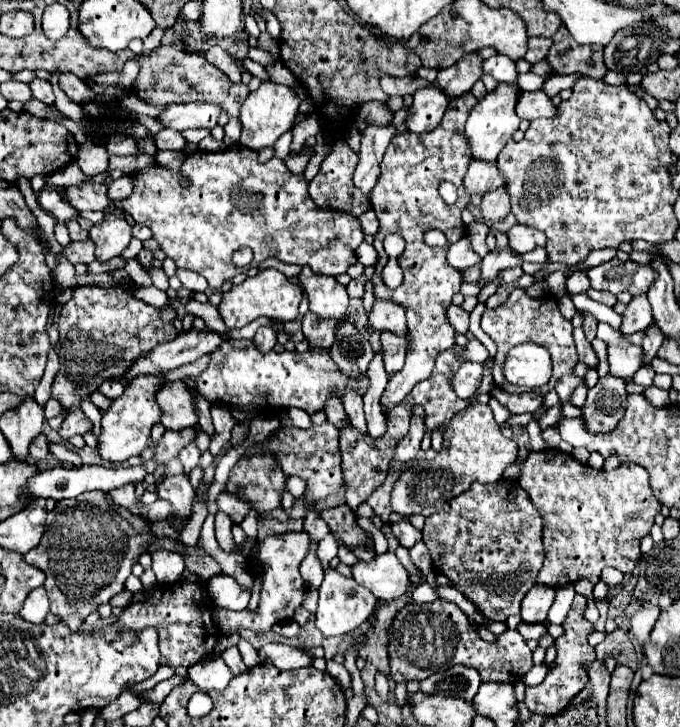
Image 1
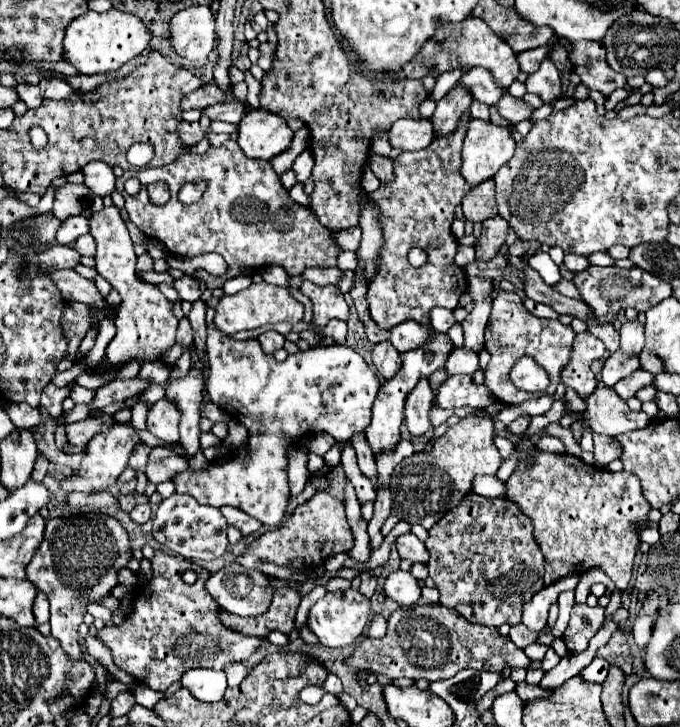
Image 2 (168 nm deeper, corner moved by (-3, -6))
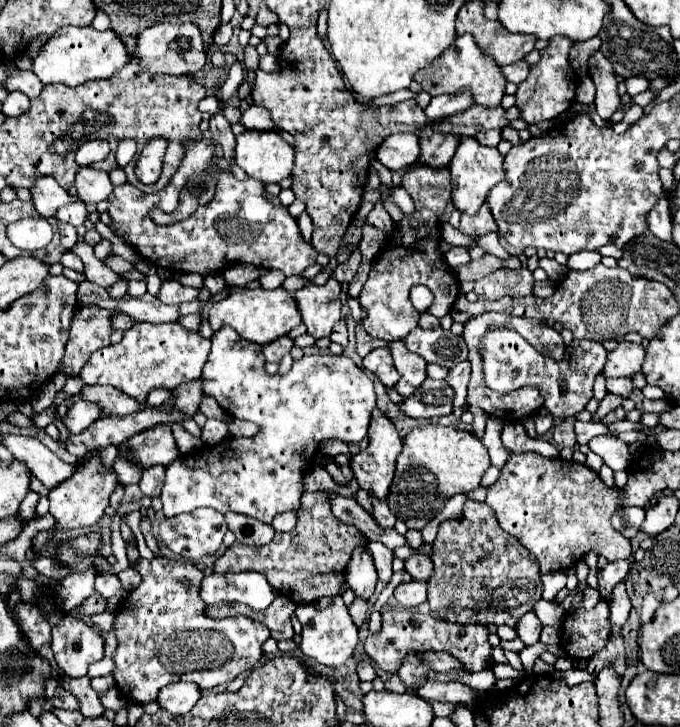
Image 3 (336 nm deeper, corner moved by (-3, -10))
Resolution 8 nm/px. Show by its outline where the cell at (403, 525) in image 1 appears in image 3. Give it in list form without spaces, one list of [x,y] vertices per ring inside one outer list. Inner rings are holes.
[[[414,554],[404,564],[406,564],[406,572],[414,580],[428,580],[430,578],[430,572],[432,572],[432,560],[430,560],[430,556]]]

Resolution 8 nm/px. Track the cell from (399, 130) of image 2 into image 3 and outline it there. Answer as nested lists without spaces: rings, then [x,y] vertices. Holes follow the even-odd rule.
[[[392,134],[380,144],[376,156],[390,170],[402,170],[414,164],[420,156],[418,136],[416,134]]]

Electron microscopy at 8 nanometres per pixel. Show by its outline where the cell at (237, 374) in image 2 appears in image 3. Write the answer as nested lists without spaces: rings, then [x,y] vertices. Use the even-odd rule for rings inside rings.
[[[230,326],[216,330],[210,342],[212,342],[212,350],[208,354],[202,372],[204,394],[212,396],[220,404],[220,408],[228,410],[232,416],[256,422],[260,426],[260,432],[248,440],[230,438],[228,442],[206,448],[204,454],[196,452],[188,456],[178,456],[166,468],[166,480],[160,496],[164,502],[164,516],[176,516],[182,512],[192,512],[202,506],[210,506],[222,514],[230,510],[244,516],[252,516],[264,524],[272,524],[274,516],[286,510],[300,508],[302,478],[308,464],[312,464],[318,452],[318,444],[322,440],[338,438],[344,442],[360,442],[362,438],[366,438],[370,414],[376,406],[374,382],[346,354],[340,356],[308,354],[302,356],[300,360],[294,360],[288,374],[268,376],[264,368],[266,362],[262,356],[262,346],[254,342],[246,342]]]

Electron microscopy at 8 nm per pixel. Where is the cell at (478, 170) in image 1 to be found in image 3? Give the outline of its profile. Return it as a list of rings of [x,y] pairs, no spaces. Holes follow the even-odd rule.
[[[488,202],[482,204],[482,208],[476,212],[476,214],[462,214],[460,218],[460,232],[464,234],[486,234],[486,232],[492,232],[492,230],[498,230],[492,214],[490,214],[490,206]]]

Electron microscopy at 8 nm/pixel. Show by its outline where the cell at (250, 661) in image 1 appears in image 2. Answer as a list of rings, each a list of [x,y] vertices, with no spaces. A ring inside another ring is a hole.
[[[156,550],[152,558],[152,578],[134,600],[132,614],[126,616],[124,624],[100,630],[102,642],[112,650],[114,664],[132,676],[136,684],[164,692],[190,668],[224,670],[232,662],[246,662],[260,648],[262,638],[234,632],[218,620],[218,606],[204,588],[208,576],[210,574],[194,566],[192,560]],[[188,568],[198,572],[194,586],[186,586],[180,578]]]

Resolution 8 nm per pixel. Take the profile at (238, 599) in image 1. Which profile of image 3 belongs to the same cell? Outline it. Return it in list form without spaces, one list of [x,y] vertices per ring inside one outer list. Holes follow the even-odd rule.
[[[238,572],[238,574],[210,574],[202,580],[202,600],[212,604],[246,604],[254,612],[264,612],[278,590],[260,572]]]

